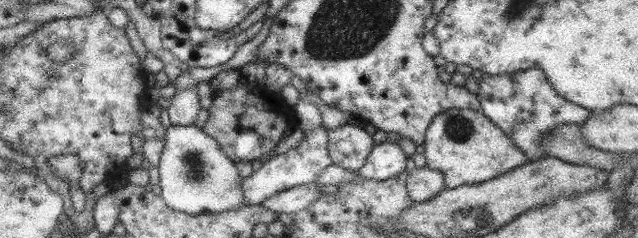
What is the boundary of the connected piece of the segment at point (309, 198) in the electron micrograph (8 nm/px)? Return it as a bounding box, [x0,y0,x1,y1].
[262,183,322,214]

